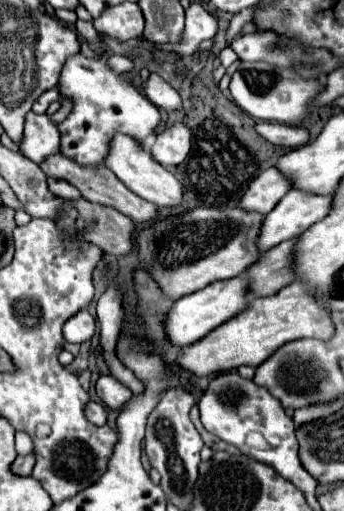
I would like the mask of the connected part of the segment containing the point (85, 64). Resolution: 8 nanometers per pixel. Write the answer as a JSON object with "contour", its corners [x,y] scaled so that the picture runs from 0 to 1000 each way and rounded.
{"contour":[[[235,102],[201,114],[172,153],[177,192],[212,196],[206,223],[172,243],[177,301],[230,321],[299,321],[317,270],[334,258],[375,262],[404,278],[451,258],[462,243],[462,215],[422,188],[410,188],[375,160],[328,145],[299,117],[247,114]]]}

